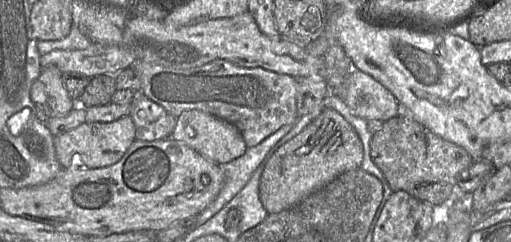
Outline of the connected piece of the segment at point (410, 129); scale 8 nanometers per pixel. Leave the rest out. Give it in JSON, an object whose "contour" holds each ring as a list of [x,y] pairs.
{"contour":[[[406,113],[385,121],[382,129],[372,135],[370,149],[373,162],[382,171],[393,192],[405,191],[419,201],[432,205],[438,211],[454,198],[460,173],[473,163],[464,148],[434,134]]]}

